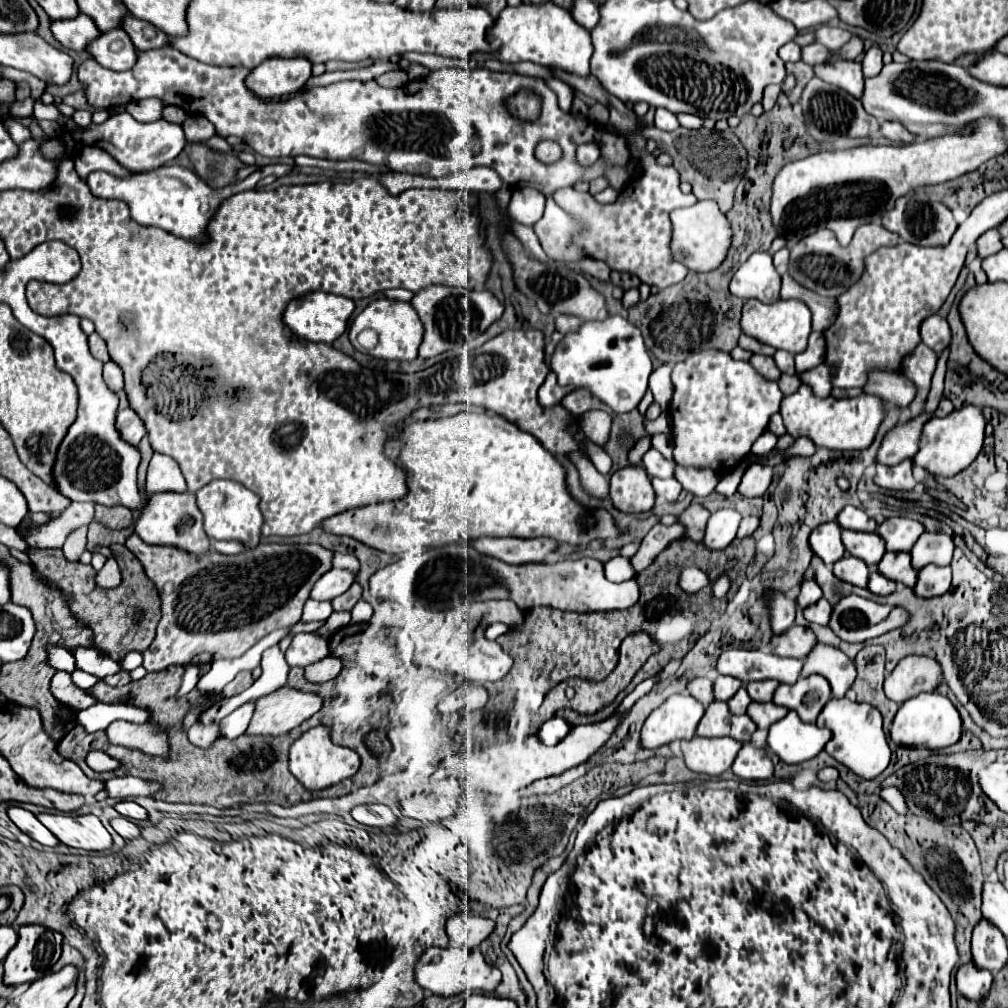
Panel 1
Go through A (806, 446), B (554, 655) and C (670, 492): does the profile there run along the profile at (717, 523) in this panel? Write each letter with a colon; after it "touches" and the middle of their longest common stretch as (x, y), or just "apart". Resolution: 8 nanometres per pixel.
A: apart
B: touches (706, 547)
C: apart

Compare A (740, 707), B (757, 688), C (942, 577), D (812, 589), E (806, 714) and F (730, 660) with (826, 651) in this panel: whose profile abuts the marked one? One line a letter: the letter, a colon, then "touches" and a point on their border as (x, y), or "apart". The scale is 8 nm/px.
A: apart
B: apart
C: apart
D: apart
E: touches (823, 677)
F: touches (801, 668)

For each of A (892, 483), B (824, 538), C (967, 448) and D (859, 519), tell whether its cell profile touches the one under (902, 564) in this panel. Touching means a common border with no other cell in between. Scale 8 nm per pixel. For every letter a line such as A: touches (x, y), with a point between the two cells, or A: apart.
A: apart
B: apart
C: apart
D: apart

